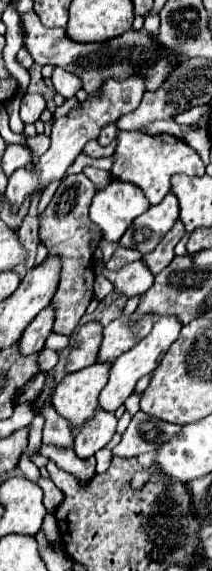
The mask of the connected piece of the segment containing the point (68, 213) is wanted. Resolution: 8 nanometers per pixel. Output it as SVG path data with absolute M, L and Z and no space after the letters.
M84 173L68 175L56 189L50 205L40 215L40 241L46 243L48 253L58 253L62 257L62 277L58 291L52 299L56 309L54 331L62 335L72 335L80 323L80 317L86 313L90 301L94 299L94 269L92 269L92 239L102 239L100 229L88 219L88 207L96 187Z

